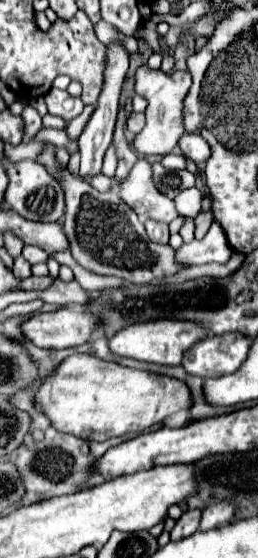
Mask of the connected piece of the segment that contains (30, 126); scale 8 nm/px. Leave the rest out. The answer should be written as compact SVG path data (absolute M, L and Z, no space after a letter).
M27 102L27 104L25 104L25 110L23 110L23 114L21 114L21 118L23 118L23 122L25 122L25 138L23 138L23 142L33 142L35 134L43 128L41 116L39 116L37 110Z

